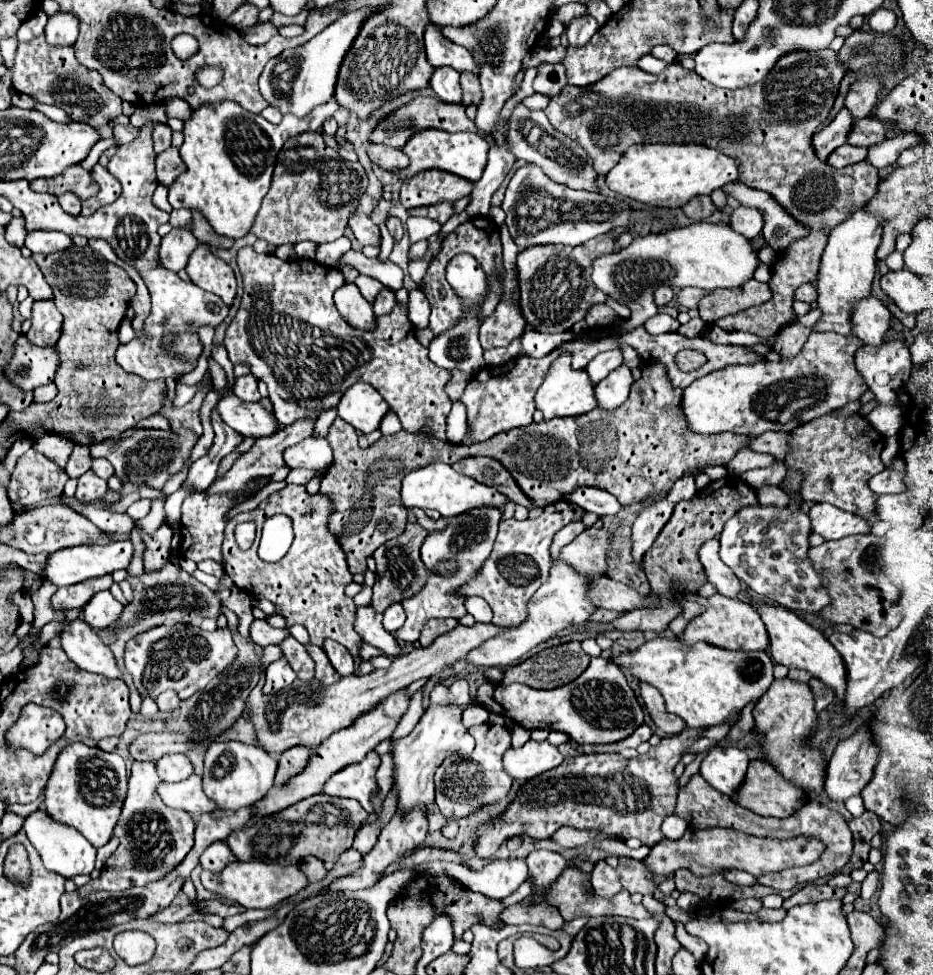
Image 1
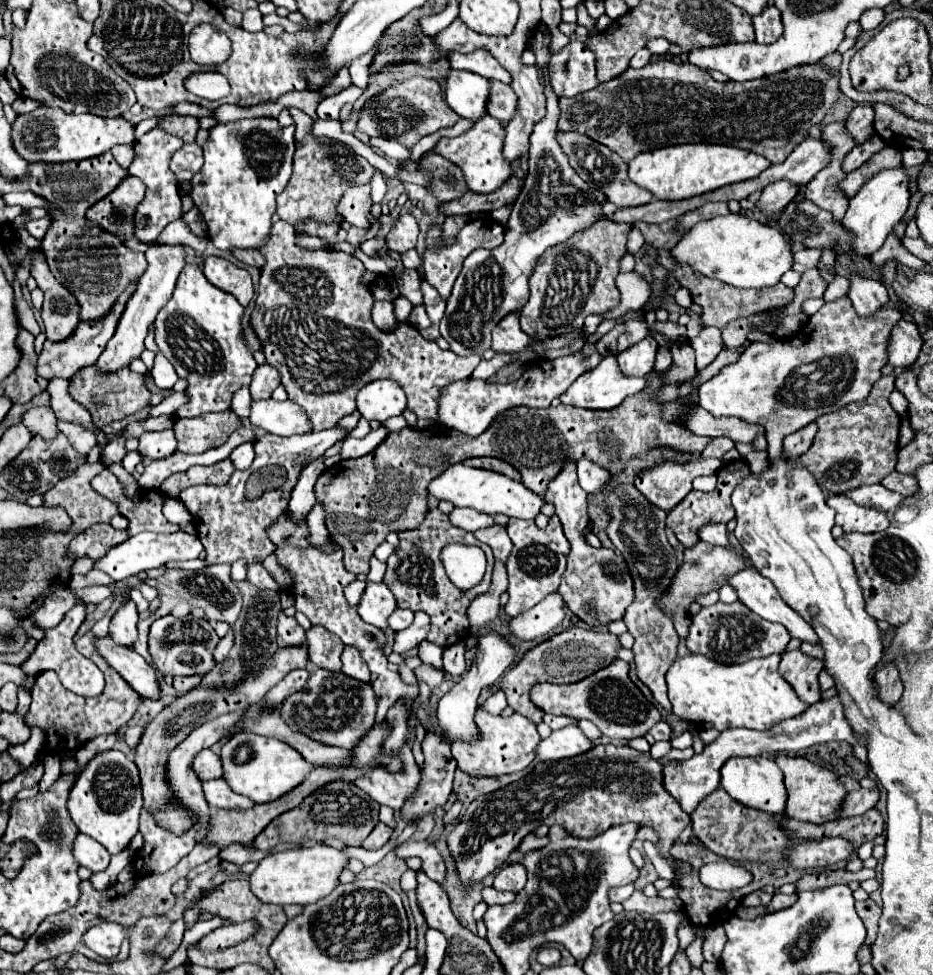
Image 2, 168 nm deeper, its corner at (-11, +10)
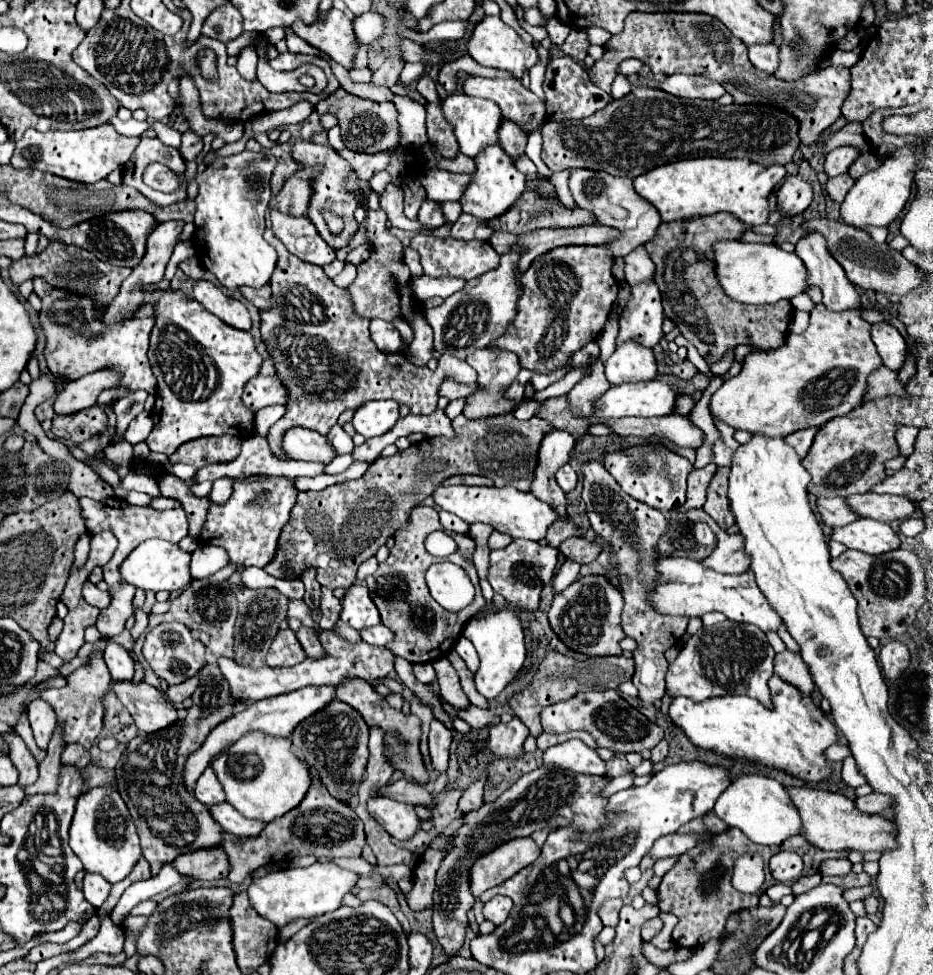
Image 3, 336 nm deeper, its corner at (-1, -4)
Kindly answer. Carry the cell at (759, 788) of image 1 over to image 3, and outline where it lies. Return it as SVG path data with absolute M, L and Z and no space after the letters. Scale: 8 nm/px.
M787 786L789 798L793 800L799 816L801 816L801 836L809 840L809 844L821 850L857 850L857 852L885 852L895 848L895 826L877 816L877 814L863 814L859 812L849 798L837 792L809 788L809 786Z

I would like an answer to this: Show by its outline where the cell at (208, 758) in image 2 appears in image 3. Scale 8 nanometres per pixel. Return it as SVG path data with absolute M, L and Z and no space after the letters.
M211 766L205 768L205 772L199 776L197 786L195 786L195 798L199 802L203 802L205 806L211 806L211 804L225 800L225 792L223 792L215 772L211 770Z

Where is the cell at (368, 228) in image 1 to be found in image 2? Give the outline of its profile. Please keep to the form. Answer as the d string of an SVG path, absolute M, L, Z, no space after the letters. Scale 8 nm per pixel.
M363 184L363 186L353 186L349 188L341 200L339 200L339 206L337 206L337 214L349 222L351 226L357 226L357 228L369 228L369 222L367 222L367 214L369 214L369 208L371 208L371 186L369 184Z

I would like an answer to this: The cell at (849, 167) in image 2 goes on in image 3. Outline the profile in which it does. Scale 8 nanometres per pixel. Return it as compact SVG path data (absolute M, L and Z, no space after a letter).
M841 174L841 176L833 176L833 178L829 178L827 180L827 184L825 184L825 190L827 190L827 194L835 200L835 202L843 202L845 200L845 196L847 196L847 192L849 192L849 188L853 186L853 178L849 176L849 174Z

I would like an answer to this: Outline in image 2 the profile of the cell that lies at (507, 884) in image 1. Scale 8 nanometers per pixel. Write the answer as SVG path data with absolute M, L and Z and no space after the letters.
M507 864L495 876L493 888L501 890L501 892L515 892L515 894L519 894L523 890L523 886L525 886L525 880L527 880L527 874L525 874L523 866Z

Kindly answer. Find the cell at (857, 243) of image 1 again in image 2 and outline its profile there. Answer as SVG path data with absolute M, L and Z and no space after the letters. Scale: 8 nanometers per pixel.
M903 166L889 168L877 172L871 180L867 180L861 190L849 200L849 210L843 218L843 226L855 234L853 246L859 256L871 256L881 248L887 234L895 228L895 224L905 216L909 206L909 174Z

